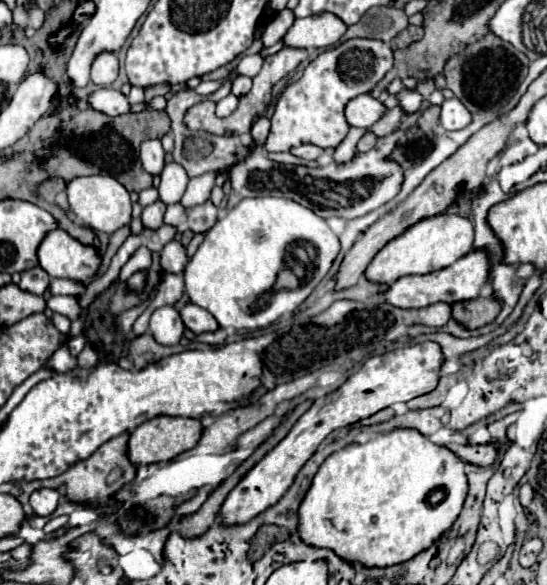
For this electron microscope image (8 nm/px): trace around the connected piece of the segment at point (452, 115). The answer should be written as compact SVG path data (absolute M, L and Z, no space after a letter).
M448 98L440 106L440 124L444 130L460 130L472 122L470 112L464 108L464 104L458 98Z

